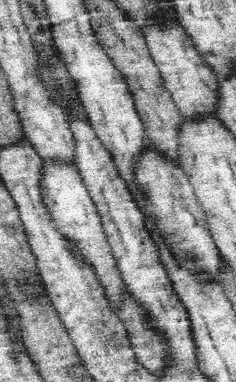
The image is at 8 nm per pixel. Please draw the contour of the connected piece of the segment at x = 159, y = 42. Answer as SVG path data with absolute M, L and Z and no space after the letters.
M174 25L172 29L152 29L146 33L147 43L152 59L155 61L162 76L165 88L172 94L174 103L178 106L181 115L196 115L196 113L215 113L214 91L216 78L208 67L200 61L194 45L186 36L183 28Z

